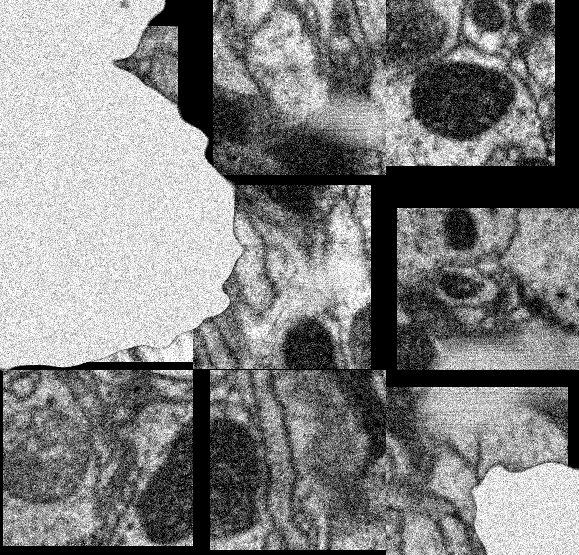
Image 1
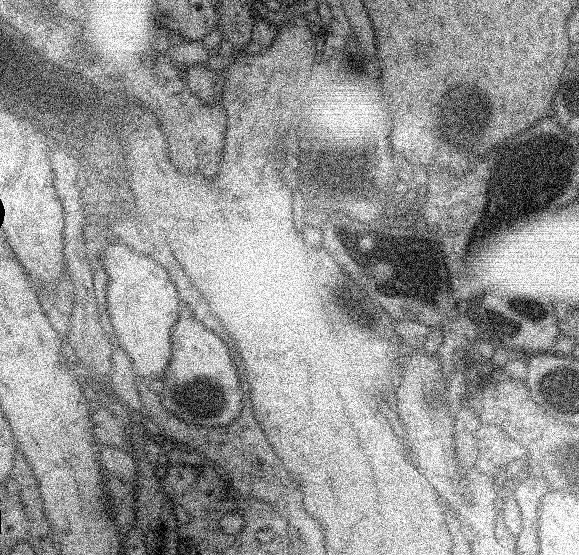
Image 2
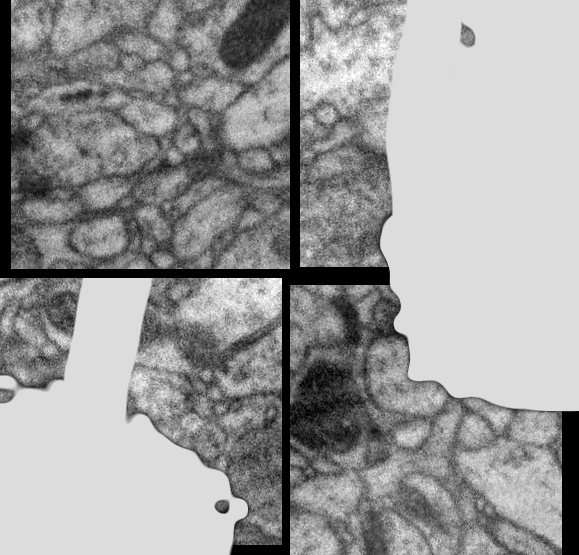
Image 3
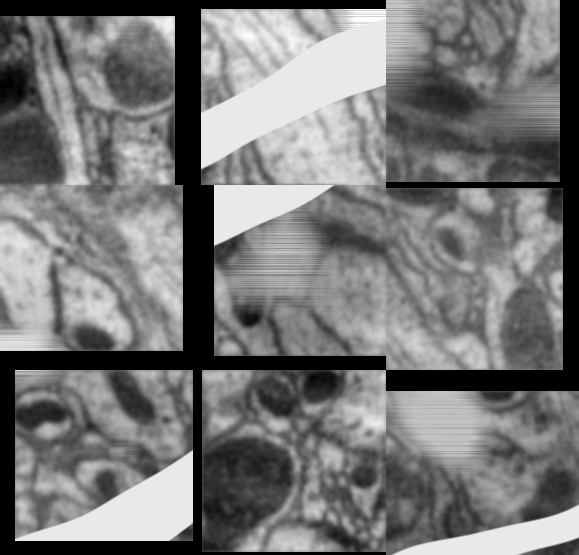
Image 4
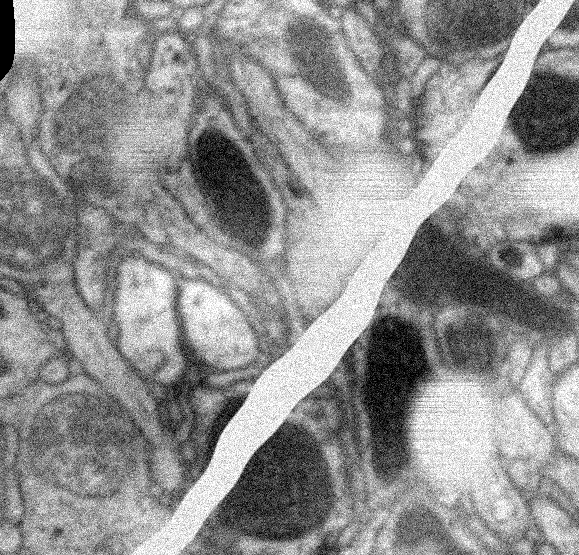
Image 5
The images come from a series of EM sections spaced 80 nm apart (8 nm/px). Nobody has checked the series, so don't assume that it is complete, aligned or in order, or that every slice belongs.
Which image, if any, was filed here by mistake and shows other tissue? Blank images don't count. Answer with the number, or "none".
3

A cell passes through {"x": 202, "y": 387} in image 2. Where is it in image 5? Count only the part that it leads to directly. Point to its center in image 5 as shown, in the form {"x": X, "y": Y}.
{"x": 218, "y": 331}

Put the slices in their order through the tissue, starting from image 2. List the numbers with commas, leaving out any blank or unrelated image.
2, 4, 1, 5

